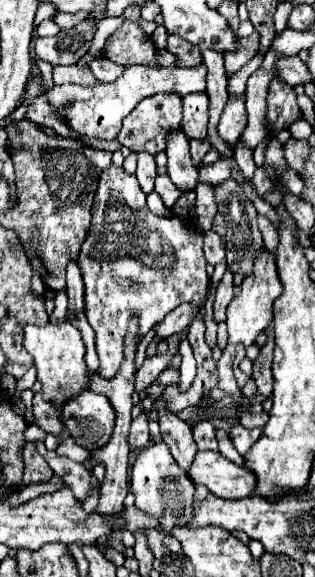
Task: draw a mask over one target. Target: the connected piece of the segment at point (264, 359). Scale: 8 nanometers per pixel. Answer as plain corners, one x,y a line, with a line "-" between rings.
273,323
267,325
267,343
261,347
259,357
253,363
253,379
257,383
257,389
263,397
269,397
273,391
273,373
271,373
271,361
273,361
273,347
275,347
275,337
273,337

